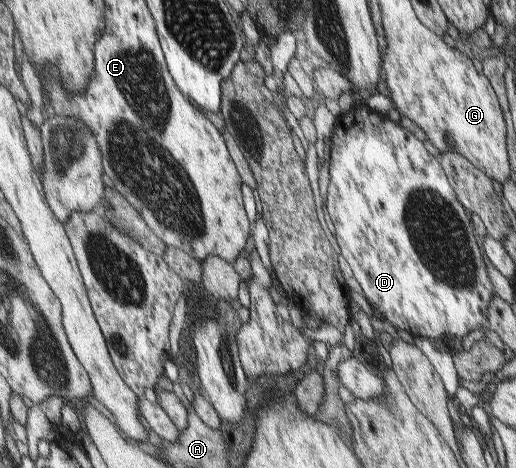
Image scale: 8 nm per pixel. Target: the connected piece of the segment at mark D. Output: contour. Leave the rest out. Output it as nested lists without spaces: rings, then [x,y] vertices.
[[[364,106],[352,107],[348,112],[342,112],[337,117],[330,141],[330,170],[325,208],[329,221],[332,221],[333,234],[336,235],[337,242],[340,241],[341,251],[344,247],[344,261],[348,263],[354,279],[358,281],[366,301],[380,313],[388,328],[402,329],[412,337],[426,337],[426,342],[431,339],[440,339],[440,343],[444,343],[447,339],[461,339],[466,342],[468,335],[472,335],[472,331],[486,325],[490,301],[496,297],[496,293],[485,270],[484,259],[488,261],[488,258],[483,252],[484,242],[474,230],[472,211],[464,209],[462,203],[457,200],[450,183],[446,181],[444,169],[440,167],[440,158],[436,159],[436,155],[432,155],[432,147],[428,147],[428,143],[424,143],[420,135],[413,135],[412,131],[408,131],[408,127],[402,127],[392,122],[392,119],[387,118],[386,115]]]

